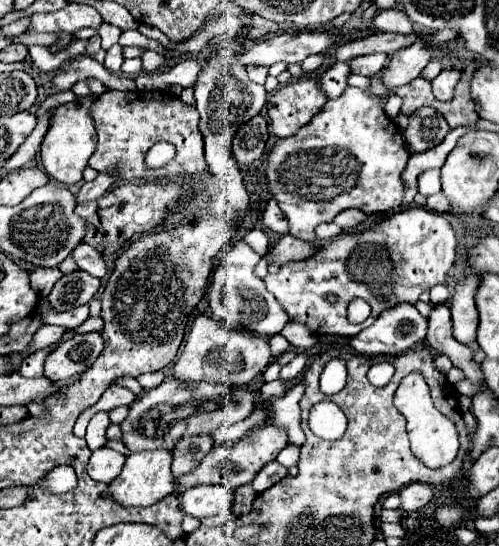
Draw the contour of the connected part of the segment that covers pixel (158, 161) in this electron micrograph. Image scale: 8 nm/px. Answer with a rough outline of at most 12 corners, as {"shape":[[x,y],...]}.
{"shape":[[158,142],[146,154],[150,168],[160,168],[174,158],[174,146]]}

